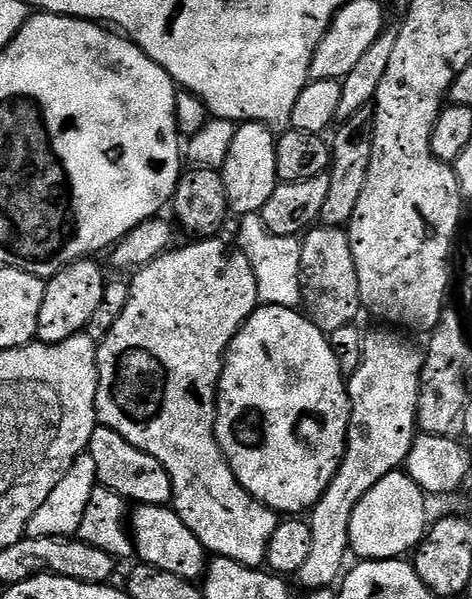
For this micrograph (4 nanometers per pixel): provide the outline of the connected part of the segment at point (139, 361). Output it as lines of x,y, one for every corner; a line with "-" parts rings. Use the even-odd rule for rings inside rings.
214,236
194,241
194,246
178,245
132,275
127,308
97,348
95,408
100,425
119,432
123,440
163,464
173,485
171,505
179,520
199,536
205,551
261,568
266,565
267,544
275,536
279,515
239,484
217,443
217,381
231,340
259,305
257,285
245,253
221,240

